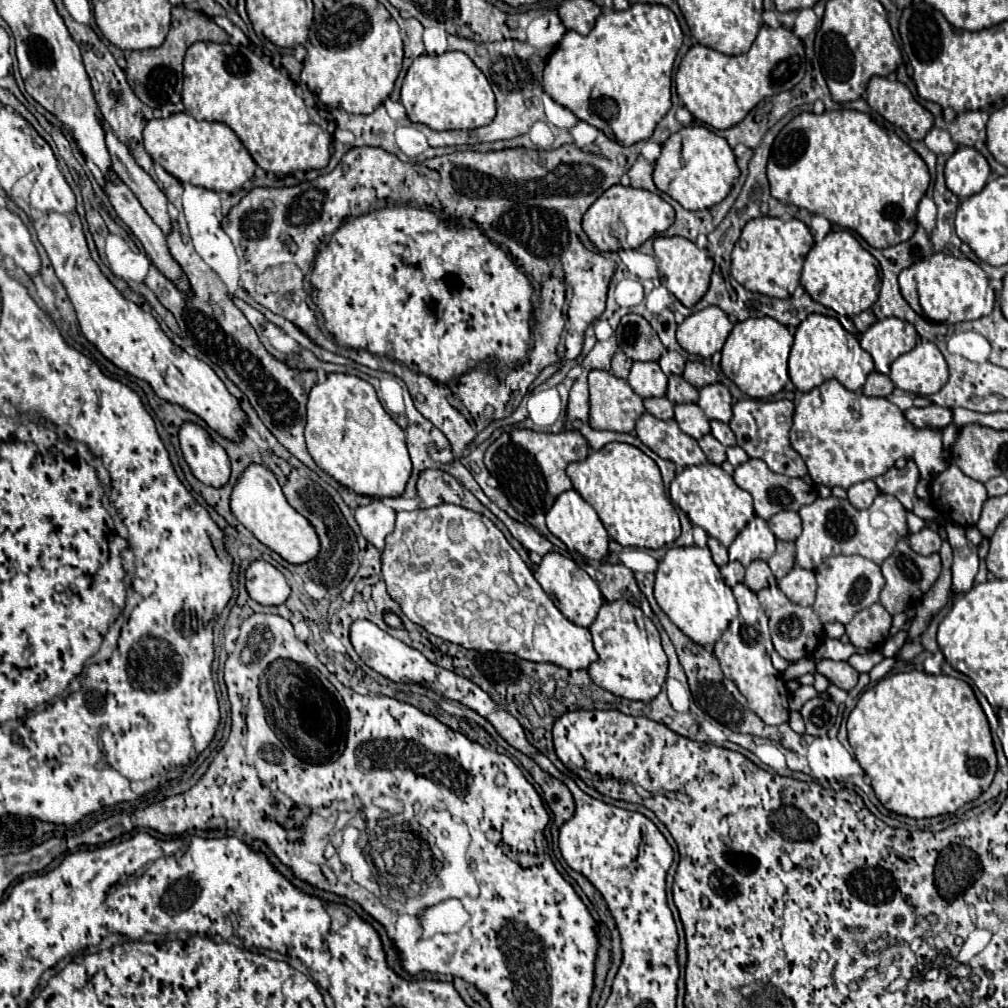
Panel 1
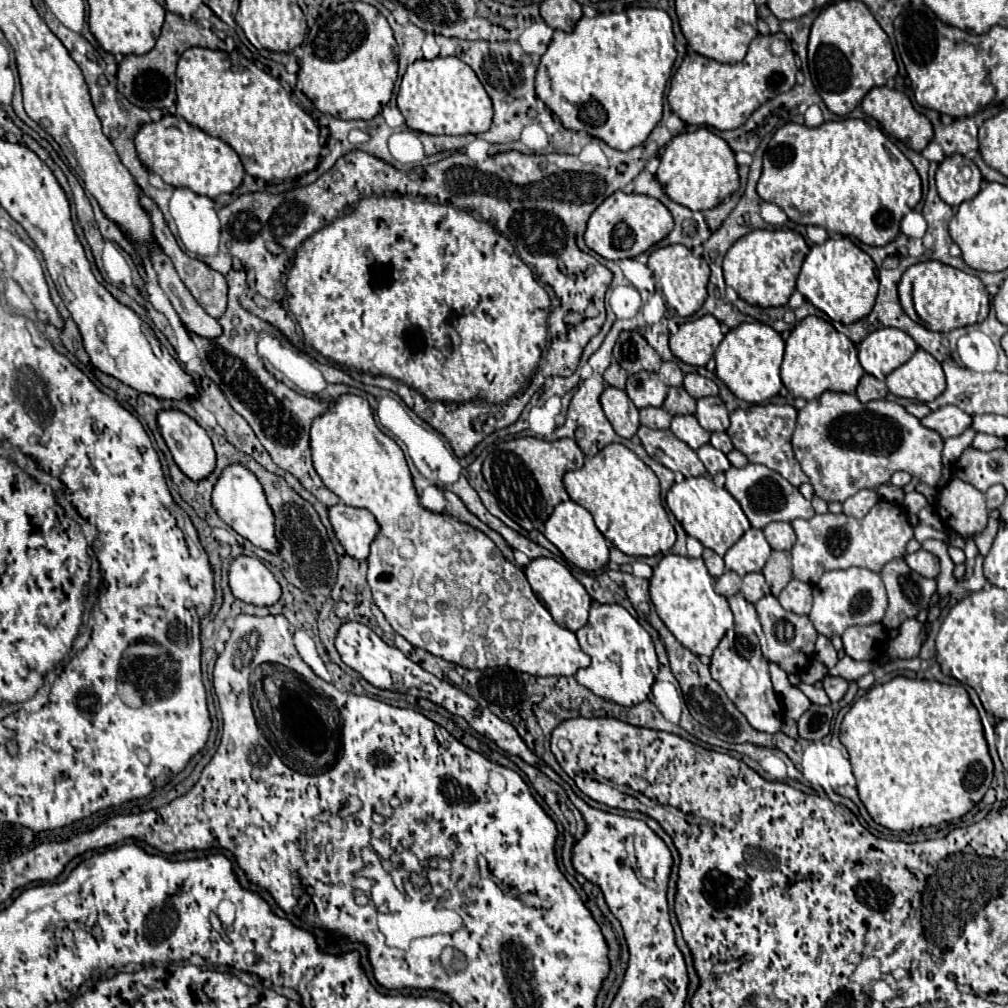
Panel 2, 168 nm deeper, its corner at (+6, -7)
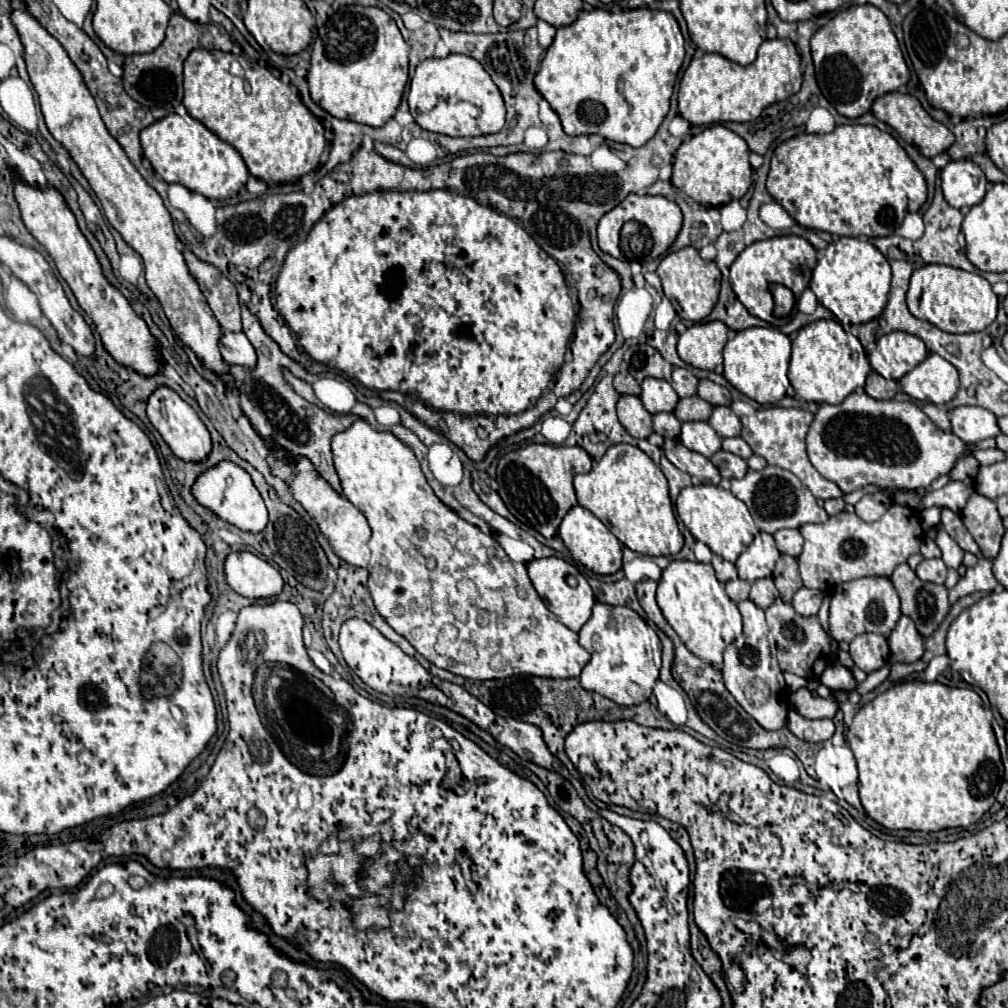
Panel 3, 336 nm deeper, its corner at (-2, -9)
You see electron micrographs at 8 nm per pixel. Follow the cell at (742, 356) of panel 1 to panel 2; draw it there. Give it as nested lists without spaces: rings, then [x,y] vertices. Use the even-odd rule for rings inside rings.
[[[755,322],[755,324],[739,324],[737,328],[729,330],[723,342],[715,350],[717,362],[717,376],[727,384],[727,388],[741,400],[751,404],[761,404],[779,394],[781,378],[779,368],[783,361],[783,348],[785,342],[779,332],[771,326]]]

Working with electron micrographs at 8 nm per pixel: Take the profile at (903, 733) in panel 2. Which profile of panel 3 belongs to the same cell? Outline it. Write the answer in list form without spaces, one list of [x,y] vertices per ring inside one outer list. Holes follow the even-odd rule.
[[[903,680],[895,683],[889,690],[881,692],[875,696],[875,700],[867,702],[861,706],[861,710],[855,714],[849,730],[847,730],[847,740],[849,748],[855,754],[857,768],[859,768],[859,796],[865,812],[879,822],[885,828],[897,830],[897,828],[907,828],[907,830],[921,830],[921,832],[935,832],[943,828],[955,828],[955,826],[971,826],[975,824],[995,802],[995,796],[1001,788],[1003,780],[1003,764],[999,756],[999,746],[993,734],[992,728],[993,714],[991,708],[983,704],[981,696],[973,688],[951,688],[939,682],[922,682],[918,680]]]

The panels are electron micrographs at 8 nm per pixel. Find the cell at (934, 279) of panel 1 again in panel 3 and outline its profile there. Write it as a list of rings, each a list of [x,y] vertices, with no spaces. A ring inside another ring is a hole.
[[[927,264],[915,270],[907,290],[909,312],[951,334],[985,330],[997,316],[997,304],[999,300],[985,278],[943,264]]]

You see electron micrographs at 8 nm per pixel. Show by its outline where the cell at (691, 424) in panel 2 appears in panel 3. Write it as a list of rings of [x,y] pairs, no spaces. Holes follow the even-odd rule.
[[[703,420],[699,422],[683,422],[679,440],[693,452],[699,452],[711,458],[721,448],[721,438],[717,432]]]

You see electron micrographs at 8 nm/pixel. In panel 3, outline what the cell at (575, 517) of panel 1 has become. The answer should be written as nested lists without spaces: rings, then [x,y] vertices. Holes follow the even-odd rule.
[[[583,506],[571,508],[559,526],[559,536],[563,544],[569,548],[573,560],[581,562],[585,568],[593,570],[595,574],[615,574],[621,568],[621,548],[623,548],[621,542],[587,508]]]

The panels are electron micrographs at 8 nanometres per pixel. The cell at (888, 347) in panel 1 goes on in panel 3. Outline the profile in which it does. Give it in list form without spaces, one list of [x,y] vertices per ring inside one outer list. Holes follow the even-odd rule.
[[[891,332],[877,340],[869,362],[877,374],[887,380],[899,380],[927,356],[927,346],[921,338],[907,332]]]

